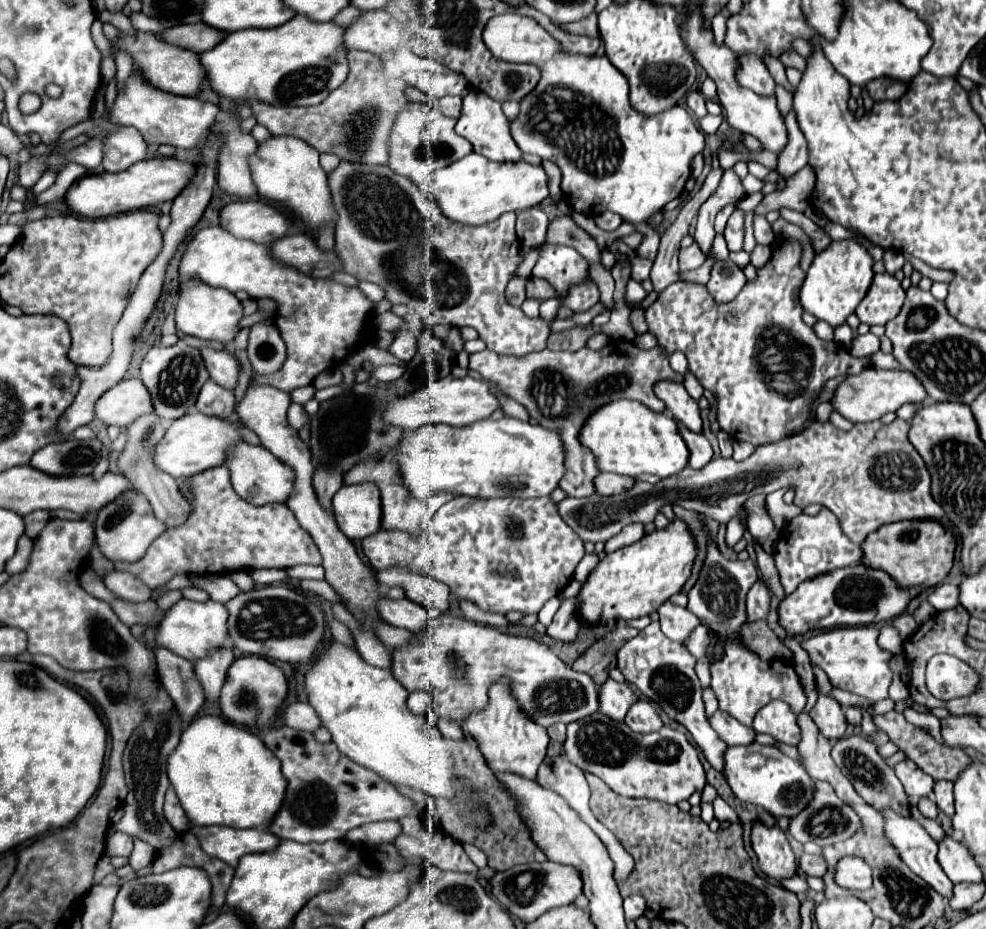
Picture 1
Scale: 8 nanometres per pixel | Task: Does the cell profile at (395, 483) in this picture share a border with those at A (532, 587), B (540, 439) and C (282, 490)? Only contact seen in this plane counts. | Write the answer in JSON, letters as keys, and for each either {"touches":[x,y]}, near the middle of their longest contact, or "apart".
{"A":{"touches":[423,529]},"B":{"touches":[408,488]},"C":"apart"}

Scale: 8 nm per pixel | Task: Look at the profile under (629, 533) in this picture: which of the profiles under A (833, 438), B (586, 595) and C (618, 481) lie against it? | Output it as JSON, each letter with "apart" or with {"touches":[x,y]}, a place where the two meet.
{"A":{"touches":[622,528]},"B":{"touches":[626,545]},"C":"apart"}

